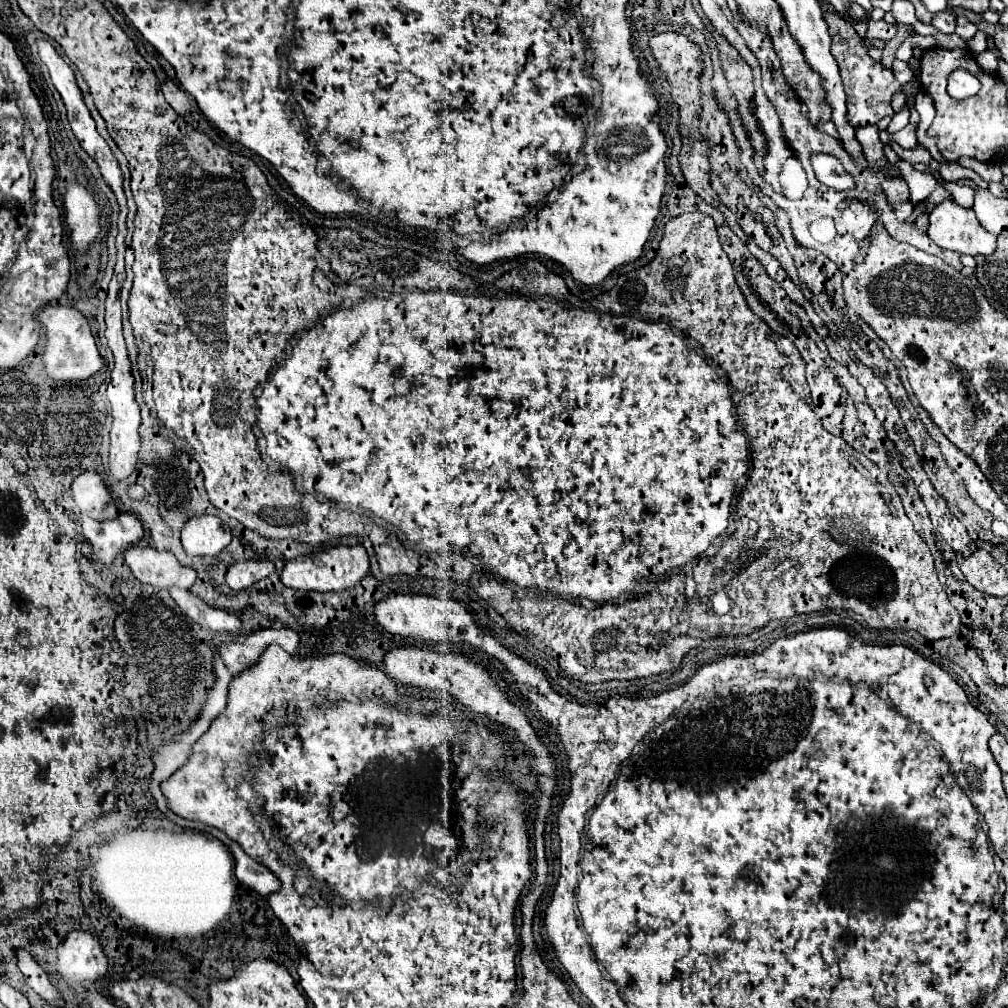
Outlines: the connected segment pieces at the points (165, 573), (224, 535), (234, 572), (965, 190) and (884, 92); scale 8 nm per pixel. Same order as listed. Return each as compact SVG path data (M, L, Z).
M131 547L125 551L125 561L131 567L135 579L145 585L163 589L191 589L191 585L195 583L195 571L191 567L181 567L175 555L167 551L155 551L151 547Z
M203 515L183 527L181 543L187 555L217 557L231 543L231 531L217 517Z
M237 561L235 565L229 567L225 579L233 591L241 591L269 577L273 571L275 571L275 565L271 561Z
M937 179L939 185L943 185L945 189L951 191L951 197L955 197L955 201L963 207L973 207L973 189L969 185L957 185L957 183L949 183L943 179Z
M825 13L825 19L827 19L827 25L829 25L829 33L833 37L831 51L833 51L833 57L837 59L837 63L839 63L839 71L841 71L845 93L847 93L847 115L851 119L851 125L855 125L855 127L857 125L873 125L879 119L883 119L887 115L893 115L891 97L897 91L903 91L904 89L907 97L916 96L917 90L911 83L901 85L889 69L885 69L881 63L873 61L867 55L863 39L851 29L851 25L845 19L841 19L837 13L833 13L833 15Z

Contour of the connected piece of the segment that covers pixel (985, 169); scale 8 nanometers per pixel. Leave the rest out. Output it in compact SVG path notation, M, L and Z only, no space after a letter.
M961 157L960 163L966 167L974 170L986 182L1000 182L1003 174L998 164L996 163L981 163L975 159L968 157Z

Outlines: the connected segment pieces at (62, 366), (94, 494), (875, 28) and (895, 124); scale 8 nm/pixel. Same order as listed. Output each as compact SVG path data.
M45 307L37 321L45 327L45 347L41 353L41 361L45 373L55 381L79 381L87 379L103 367L103 359L97 351L95 339L91 335L91 327L87 319L73 307Z
M85 471L81 473L73 485L71 493L77 505L77 513L81 517L91 517L95 521L105 521L105 519L115 519L117 517L117 507L103 483L103 479L95 471Z
M869 21L869 29L867 29L867 37L869 39L883 39L883 41L889 41L893 39L897 27L895 25L889 25L885 21Z
M909 111L895 113L895 117L893 117L893 121L889 123L889 127L887 127L887 129L889 129L891 133L895 133L895 131L901 131L901 129L903 129L903 127L909 123L909 115L911 115Z

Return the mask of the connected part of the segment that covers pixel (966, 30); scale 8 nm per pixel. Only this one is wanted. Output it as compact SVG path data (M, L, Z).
M957 17L957 29L955 29L955 33L961 37L961 39L971 39L975 33L977 33L977 27L971 23L971 21L967 21L965 17Z

